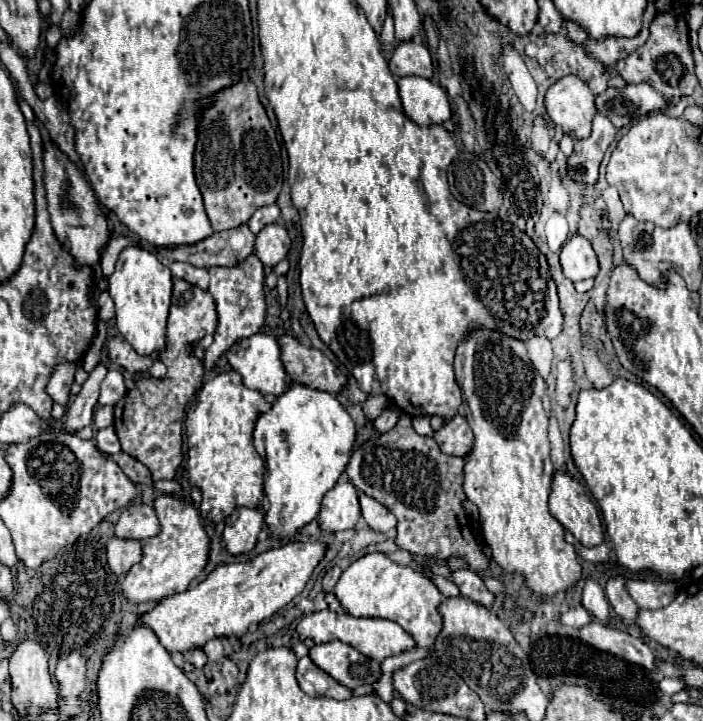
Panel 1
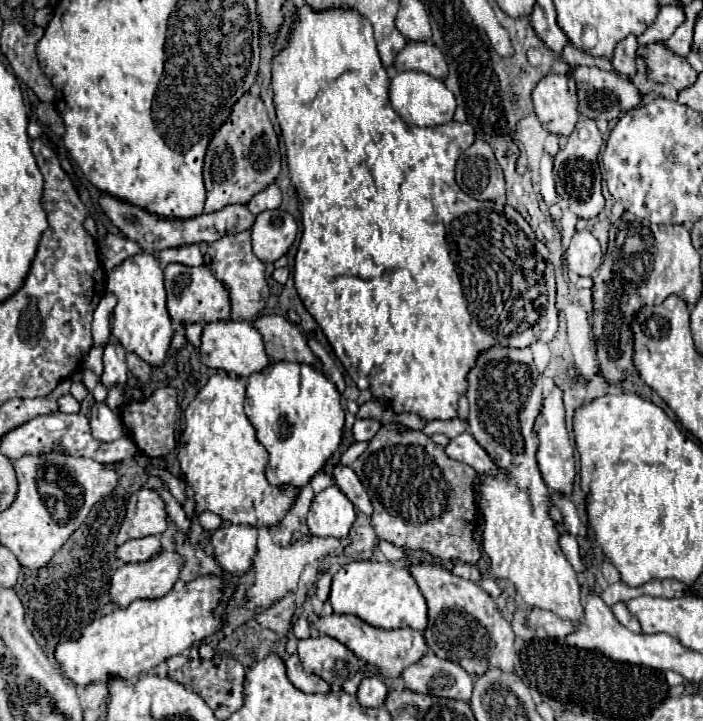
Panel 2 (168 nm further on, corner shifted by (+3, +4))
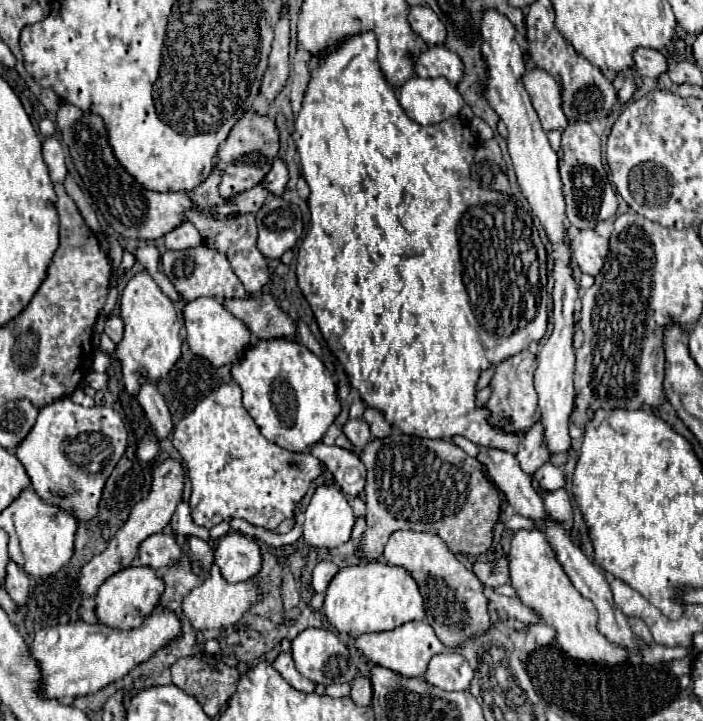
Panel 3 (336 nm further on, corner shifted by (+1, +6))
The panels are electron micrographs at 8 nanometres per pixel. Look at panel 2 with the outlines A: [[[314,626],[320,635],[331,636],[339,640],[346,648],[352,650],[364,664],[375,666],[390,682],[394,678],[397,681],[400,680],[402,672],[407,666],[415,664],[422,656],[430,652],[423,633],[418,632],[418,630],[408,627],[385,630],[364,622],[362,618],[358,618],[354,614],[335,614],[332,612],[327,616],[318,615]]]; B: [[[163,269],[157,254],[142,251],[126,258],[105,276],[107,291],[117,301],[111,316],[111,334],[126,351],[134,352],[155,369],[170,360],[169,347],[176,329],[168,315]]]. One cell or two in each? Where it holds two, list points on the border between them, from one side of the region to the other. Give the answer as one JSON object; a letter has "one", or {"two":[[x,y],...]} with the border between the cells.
{"A":"one","B":"one"}

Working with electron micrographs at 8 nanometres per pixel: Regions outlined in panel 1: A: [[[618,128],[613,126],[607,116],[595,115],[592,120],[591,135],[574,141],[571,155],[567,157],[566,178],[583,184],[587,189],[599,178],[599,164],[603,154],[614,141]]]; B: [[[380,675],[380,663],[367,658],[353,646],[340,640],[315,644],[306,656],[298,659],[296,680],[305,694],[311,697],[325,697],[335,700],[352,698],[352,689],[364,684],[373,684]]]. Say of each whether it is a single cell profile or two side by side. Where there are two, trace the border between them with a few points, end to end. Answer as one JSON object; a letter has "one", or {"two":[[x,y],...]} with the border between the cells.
{"A":"one","B":{"two":[[308,655],[310,660],[328,675],[351,689]]}}

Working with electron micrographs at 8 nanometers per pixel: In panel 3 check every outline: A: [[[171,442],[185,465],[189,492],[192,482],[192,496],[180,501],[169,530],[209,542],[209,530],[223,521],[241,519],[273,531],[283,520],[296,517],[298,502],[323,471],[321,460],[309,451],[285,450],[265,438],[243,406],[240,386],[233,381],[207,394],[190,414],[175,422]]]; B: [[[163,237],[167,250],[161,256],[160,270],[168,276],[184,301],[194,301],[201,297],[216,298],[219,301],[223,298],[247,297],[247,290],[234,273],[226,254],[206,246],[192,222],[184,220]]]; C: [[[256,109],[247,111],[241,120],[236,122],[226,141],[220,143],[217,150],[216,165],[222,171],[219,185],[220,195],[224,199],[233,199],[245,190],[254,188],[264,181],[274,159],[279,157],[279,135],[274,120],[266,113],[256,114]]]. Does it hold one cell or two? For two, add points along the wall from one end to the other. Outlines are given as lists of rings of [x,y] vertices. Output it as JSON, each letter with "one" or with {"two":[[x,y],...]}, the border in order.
{"A":{"two":[[187,500],[186,503],[189,507],[191,519],[208,531]]},"B":{"two":[[202,243],[185,249],[167,250]]},"C":"one"}

